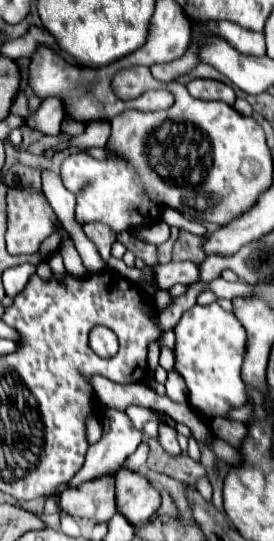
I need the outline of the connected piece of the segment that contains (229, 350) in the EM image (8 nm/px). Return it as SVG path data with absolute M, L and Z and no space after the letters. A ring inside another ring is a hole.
M216 302L208 306L196 304L182 314L178 324L174 326L174 334L174 368L188 386L190 406L204 418L226 416L232 406L244 406L248 396L240 368L246 346L246 332L236 316L220 308Z

